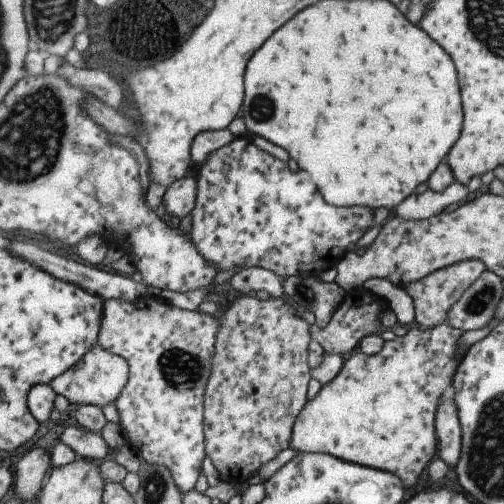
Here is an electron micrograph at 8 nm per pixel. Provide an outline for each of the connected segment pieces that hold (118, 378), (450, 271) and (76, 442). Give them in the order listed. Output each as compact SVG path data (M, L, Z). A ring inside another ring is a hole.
M98 342L98 346L94 350L90 350L80 364L70 368L66 374L58 376L56 380L52 380L52 386L58 394L62 394L70 403L74 403L79 407L84 405L104 407L116 404L121 399L122 392L130 384L131 375L132 369L130 368L129 360L110 352L108 348L102 346L102 342Z
M481 260L462 261L446 268L432 272L425 279L412 284L406 284L406 294L412 298L415 308L415 321L422 328L432 328L446 323L448 308L454 306L462 292L466 290L486 270L486 265Z
M70 426L62 434L61 441L70 446L78 457L100 461L108 458L110 443L103 433L86 428Z

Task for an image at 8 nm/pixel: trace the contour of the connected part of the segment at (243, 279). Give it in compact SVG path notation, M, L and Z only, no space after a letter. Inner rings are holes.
M246 267L230 280L235 290L244 295L272 295L280 298L285 293L285 280L276 272L260 267Z

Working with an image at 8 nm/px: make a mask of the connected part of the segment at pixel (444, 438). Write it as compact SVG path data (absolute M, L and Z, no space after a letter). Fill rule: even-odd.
M445 401L438 405L435 427L436 438L440 444L439 457L447 465L458 464L461 453L461 426L454 401Z

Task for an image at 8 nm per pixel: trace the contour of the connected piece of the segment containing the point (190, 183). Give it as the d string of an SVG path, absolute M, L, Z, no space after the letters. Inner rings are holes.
M198 177L179 180L167 190L162 206L169 217L186 218L196 208L198 190L200 190Z

